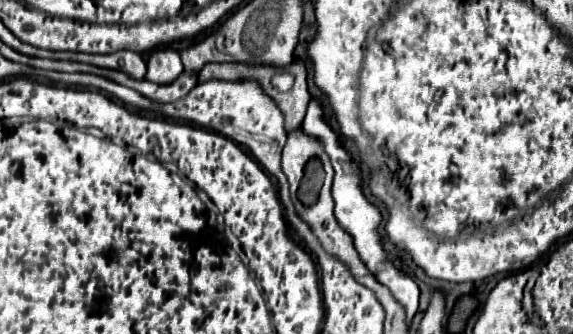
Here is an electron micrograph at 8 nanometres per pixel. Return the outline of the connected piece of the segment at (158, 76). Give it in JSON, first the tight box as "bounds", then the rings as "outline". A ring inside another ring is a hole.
{"bounds":[146,48,184,84],"outline":[[[162,48],[154,50],[146,62],[148,72],[146,78],[156,84],[168,84],[178,78],[178,74],[184,70],[180,62],[180,54],[174,48]]]}

